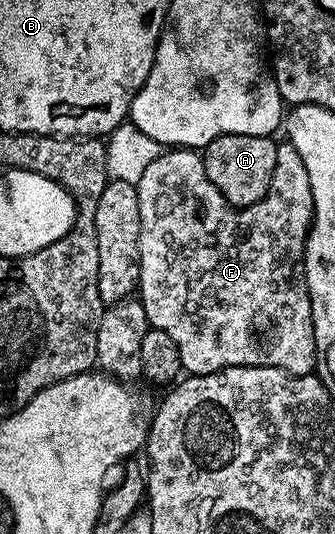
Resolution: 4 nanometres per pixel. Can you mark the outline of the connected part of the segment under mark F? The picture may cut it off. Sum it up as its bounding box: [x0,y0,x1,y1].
[137,141,319,375]

